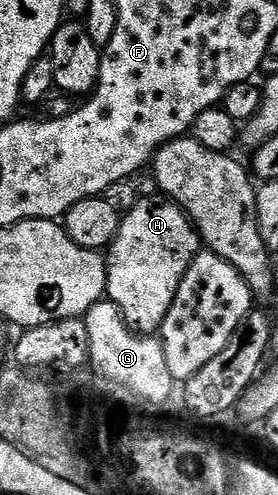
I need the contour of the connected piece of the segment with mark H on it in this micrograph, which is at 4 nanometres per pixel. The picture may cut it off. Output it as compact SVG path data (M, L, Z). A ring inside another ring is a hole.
M161 200L142 201L139 205L132 206L127 213L125 210L116 239L110 245L106 257L106 297L116 303L130 329L147 335L157 334L161 330L188 267L200 252L198 231L186 212L174 201Z

